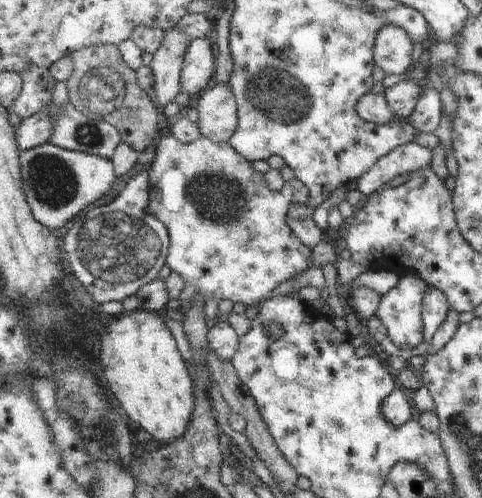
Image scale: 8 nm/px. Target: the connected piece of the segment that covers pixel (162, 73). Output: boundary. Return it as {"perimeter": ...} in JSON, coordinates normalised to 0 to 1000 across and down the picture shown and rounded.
{"perimeter":[[[373,54],[342,62],[344,76],[320,110],[313,135],[322,149],[322,185],[315,193],[328,217],[361,205],[378,181],[380,129],[398,78]]]}

